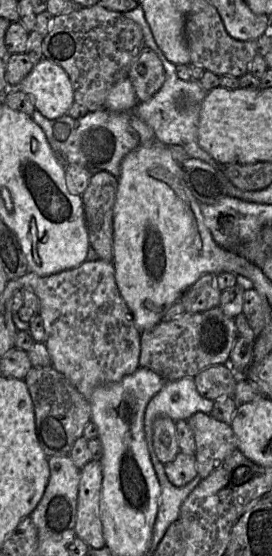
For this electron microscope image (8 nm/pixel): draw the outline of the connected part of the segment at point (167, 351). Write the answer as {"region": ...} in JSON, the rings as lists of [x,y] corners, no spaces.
{"region":[[[219,307],[204,312],[186,312],[169,321],[161,321],[153,328],[141,333],[139,367],[153,371],[166,382],[194,377],[209,366],[228,364],[236,338],[237,330],[234,319],[226,316]]]}

